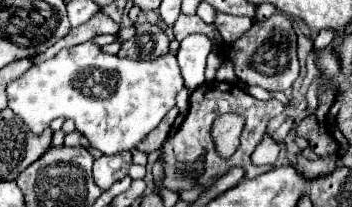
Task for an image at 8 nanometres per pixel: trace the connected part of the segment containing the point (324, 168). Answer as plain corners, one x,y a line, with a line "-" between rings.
298,156
296,168
300,174
306,174
306,178
316,178
322,174
330,174
336,168
336,158
328,156
328,158
318,158
318,160
310,162
304,156

